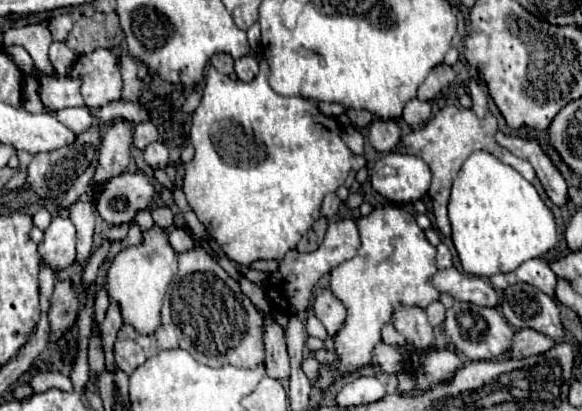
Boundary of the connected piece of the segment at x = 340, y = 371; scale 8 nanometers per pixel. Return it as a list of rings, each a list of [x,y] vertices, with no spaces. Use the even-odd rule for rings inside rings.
[[[384,205],[374,209],[368,217],[360,217],[356,225],[362,239],[360,249],[352,259],[330,271],[330,291],[344,303],[348,315],[330,345],[336,363],[322,363],[320,375],[314,381],[314,387],[320,391],[332,387],[340,377],[370,367],[372,351],[382,343],[382,327],[392,325],[392,311],[396,311],[400,303],[426,309],[428,303],[436,301],[440,295],[430,283],[432,275],[438,271],[436,249],[426,241],[412,213],[396,205]]]

